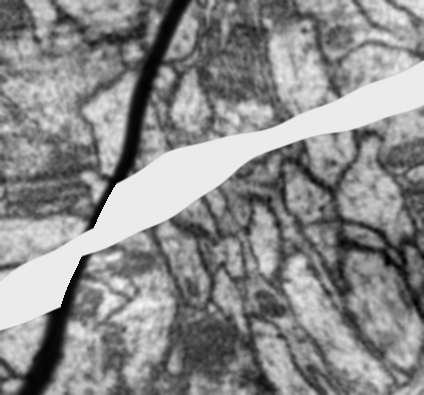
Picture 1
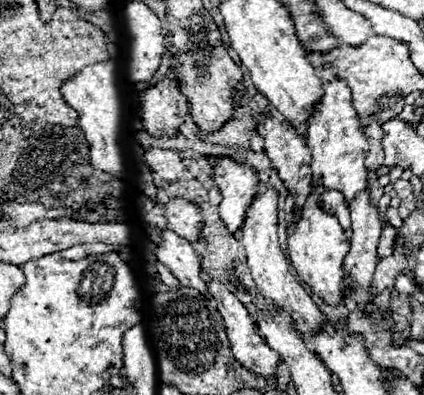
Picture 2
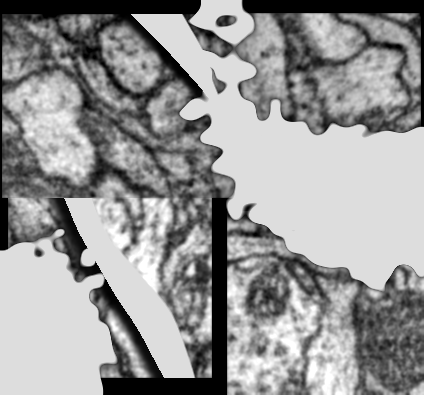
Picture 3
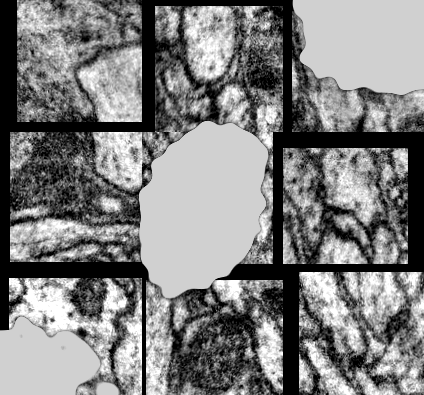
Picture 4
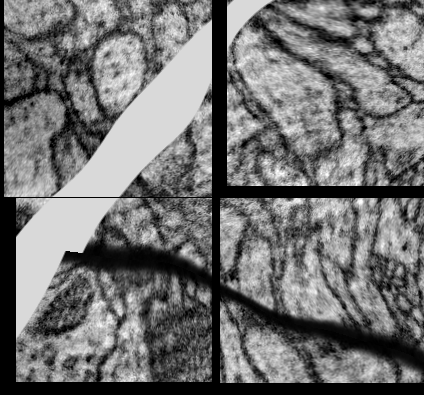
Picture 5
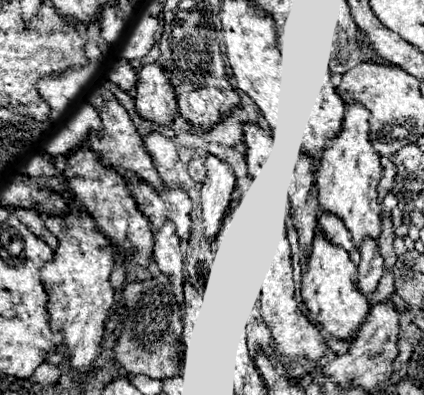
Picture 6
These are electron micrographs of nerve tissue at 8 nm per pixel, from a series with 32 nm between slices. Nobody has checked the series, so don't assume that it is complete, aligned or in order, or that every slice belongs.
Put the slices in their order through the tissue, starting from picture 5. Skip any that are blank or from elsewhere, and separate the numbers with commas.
5, 3, 2, 4, 6, 1

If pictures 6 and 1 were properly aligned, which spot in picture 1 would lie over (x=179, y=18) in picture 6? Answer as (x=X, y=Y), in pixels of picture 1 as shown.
(x=217, y=17)

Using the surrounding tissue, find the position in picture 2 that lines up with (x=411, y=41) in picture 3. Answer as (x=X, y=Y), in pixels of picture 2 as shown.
(x=415, y=30)

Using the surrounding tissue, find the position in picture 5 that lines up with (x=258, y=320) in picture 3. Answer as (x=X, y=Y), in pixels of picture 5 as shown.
(x=52, y=332)

